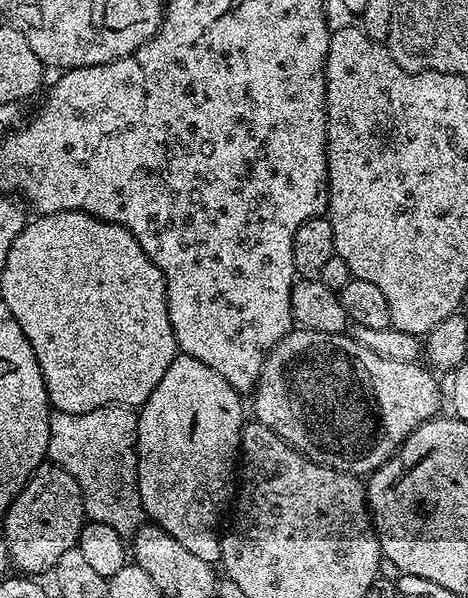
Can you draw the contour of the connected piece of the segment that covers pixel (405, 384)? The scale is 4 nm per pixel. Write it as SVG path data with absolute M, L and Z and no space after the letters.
M297 327L273 345L265 357L253 392L253 415L313 462L341 473L363 477L388 462L420 425L432 421L442 412L443 391L441 395L441 389L432 375L424 364L415 361L398 363L395 359L383 359L348 334Z

